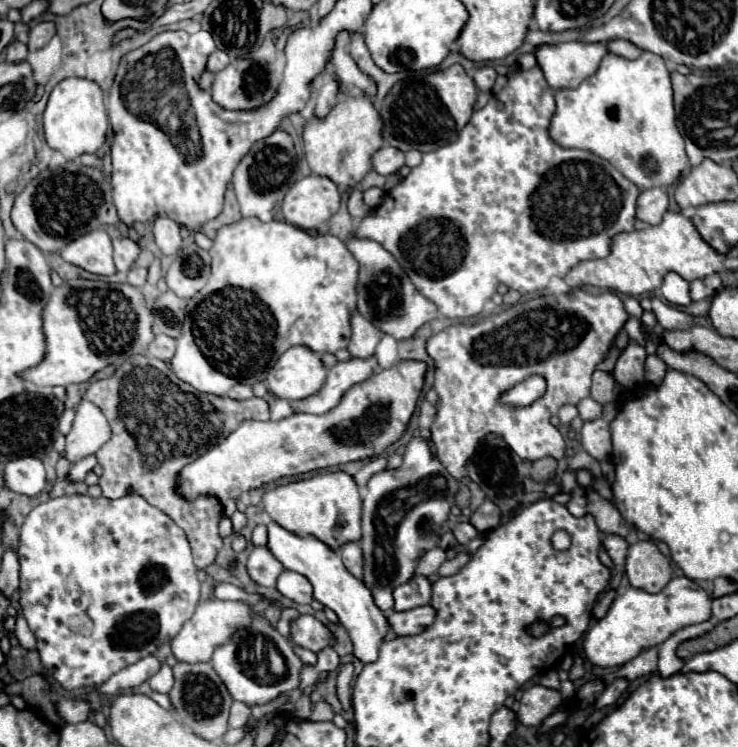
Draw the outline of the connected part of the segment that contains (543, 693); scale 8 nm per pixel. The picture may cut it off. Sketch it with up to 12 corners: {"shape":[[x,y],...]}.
{"shape":[[528,687],[520,699],[518,721],[538,727],[560,707],[560,691]]}

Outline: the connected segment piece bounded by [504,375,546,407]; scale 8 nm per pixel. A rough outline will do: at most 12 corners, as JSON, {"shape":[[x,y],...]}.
{"shape":[[538,375],[504,393],[504,403],[522,407],[544,393]]}

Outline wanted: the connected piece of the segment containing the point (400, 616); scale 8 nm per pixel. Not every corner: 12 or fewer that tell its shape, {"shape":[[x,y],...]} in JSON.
{"shape":[[432,605],[388,613],[398,635],[416,635],[436,619]]}

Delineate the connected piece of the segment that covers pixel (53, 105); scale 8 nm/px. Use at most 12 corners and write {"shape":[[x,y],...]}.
{"shape":[[94,81],[52,89],[44,135],[68,161],[96,153],[110,123]]}

